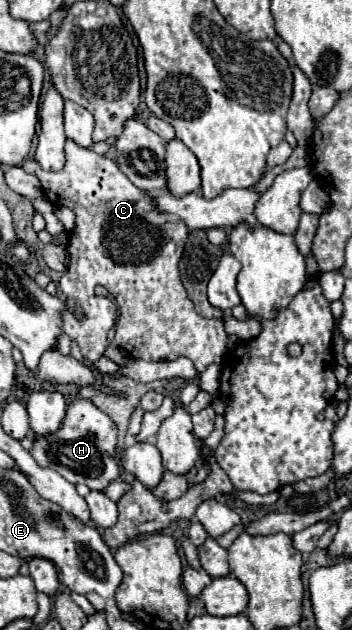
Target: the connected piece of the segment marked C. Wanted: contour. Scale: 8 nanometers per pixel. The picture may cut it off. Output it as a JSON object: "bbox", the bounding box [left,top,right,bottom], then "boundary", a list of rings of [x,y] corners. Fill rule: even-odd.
{"bbox":[22,140,226,372],"boundary":[[[66,140],[66,166],[60,172],[46,172],[38,166],[38,162],[32,162],[30,158],[22,164],[22,168],[28,174],[34,174],[44,190],[44,196],[61,206],[68,206],[76,212],[76,228],[70,232],[70,244],[68,244],[68,256],[70,264],[66,272],[62,274],[58,286],[66,299],[73,297],[82,310],[84,318],[76,318],[70,308],[62,312],[62,328],[64,332],[74,338],[80,344],[82,356],[90,362],[96,362],[104,356],[104,350],[108,346],[108,330],[116,322],[116,336],[112,340],[114,346],[124,350],[130,358],[142,358],[142,360],[174,360],[178,356],[186,356],[194,362],[198,372],[204,372],[212,362],[222,362],[226,354],[226,330],[222,320],[214,318],[202,318],[192,300],[186,294],[186,288],[180,280],[178,262],[184,252],[184,244],[188,238],[186,224],[174,216],[174,214],[162,214],[154,210],[152,198],[144,194],[140,188],[136,188],[124,172],[118,168],[118,164],[110,158],[104,158],[96,154],[92,148],[80,148],[74,140]],[[164,266],[164,276],[160,276]],[[156,276],[160,276],[160,284],[156,284]],[[102,284],[116,300],[120,320],[114,316],[114,300],[112,306],[106,304],[106,296],[96,296],[92,292],[94,286]],[[166,334],[166,336],[164,336]]]}

